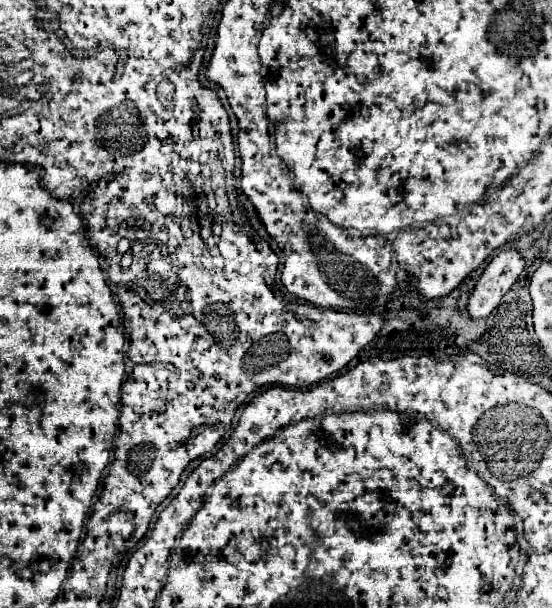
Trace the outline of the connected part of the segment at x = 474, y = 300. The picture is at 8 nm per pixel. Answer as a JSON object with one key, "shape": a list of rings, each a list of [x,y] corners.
{"shape":[[[500,250],[486,266],[468,298],[470,318],[486,318],[510,290],[524,270],[524,260],[516,250]]]}

